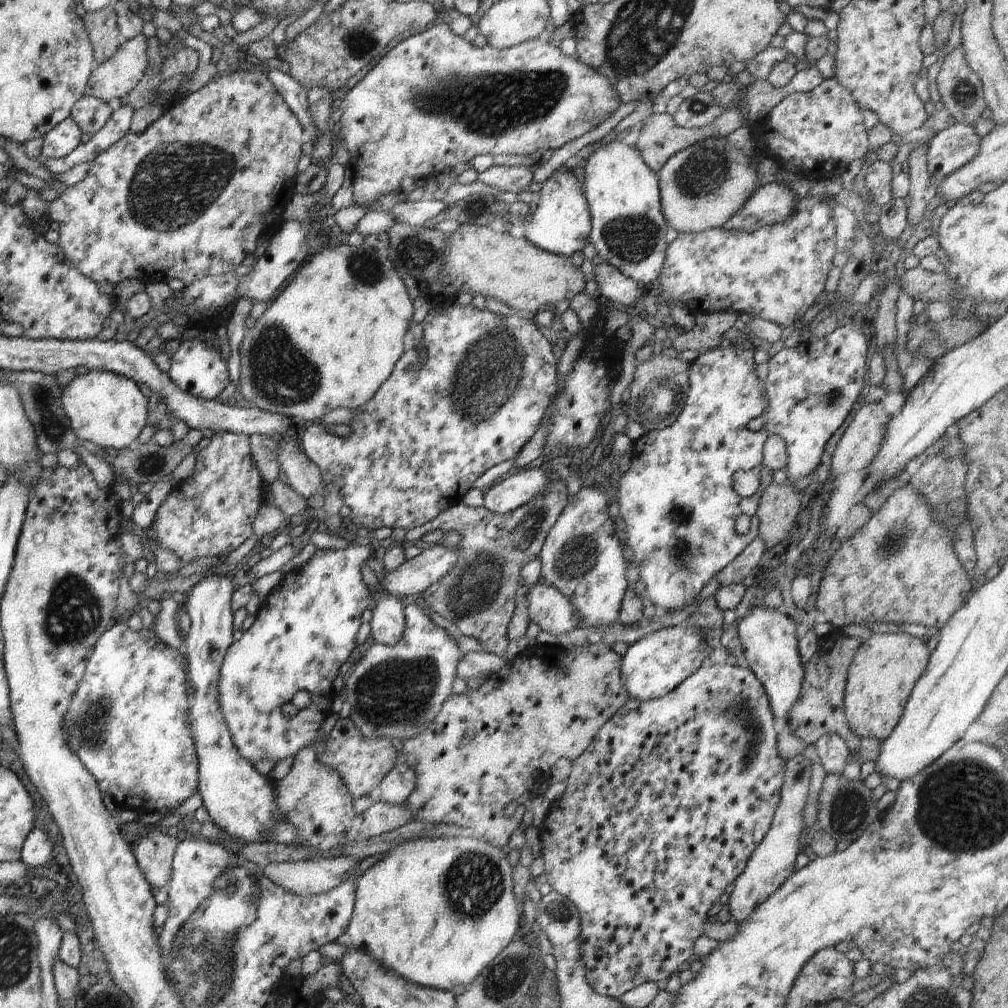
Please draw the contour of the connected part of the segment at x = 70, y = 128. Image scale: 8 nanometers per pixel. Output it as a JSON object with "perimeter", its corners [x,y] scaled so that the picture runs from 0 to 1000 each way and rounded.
{"perimeter":[[[70,116],[43,134],[41,154],[58,158],[70,153],[80,143],[81,129]]]}

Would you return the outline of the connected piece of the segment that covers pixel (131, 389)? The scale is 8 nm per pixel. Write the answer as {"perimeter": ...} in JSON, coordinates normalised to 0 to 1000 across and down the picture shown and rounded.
{"perimeter":[[[89,368],[76,373],[62,386],[62,403],[77,436],[92,438],[111,449],[129,444],[137,431],[149,422],[147,395],[139,389],[138,382],[110,368]]]}

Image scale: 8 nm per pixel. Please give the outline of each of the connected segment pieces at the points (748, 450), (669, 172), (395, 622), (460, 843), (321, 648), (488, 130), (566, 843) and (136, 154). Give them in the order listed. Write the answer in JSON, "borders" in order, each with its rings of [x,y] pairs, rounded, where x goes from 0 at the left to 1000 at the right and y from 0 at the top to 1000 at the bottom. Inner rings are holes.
{"borders":[[[[730,341],[727,344],[722,345],[708,345],[700,347],[695,353],[692,353],[690,357],[687,358],[684,363],[684,385],[683,391],[680,392],[680,401],[676,406],[675,412],[671,415],[671,419],[667,423],[646,428],[640,430],[635,436],[628,438],[625,450],[627,451],[627,460],[625,460],[625,466],[622,469],[612,473],[606,482],[607,496],[611,496],[615,502],[614,510],[617,516],[620,518],[620,526],[615,529],[618,540],[622,540],[626,546],[628,546],[629,558],[633,559],[633,565],[635,575],[639,578],[641,583],[641,591],[645,594],[648,601],[657,603],[661,607],[667,607],[667,605],[677,605],[681,601],[685,601],[696,587],[696,583],[710,572],[712,567],[715,567],[732,550],[736,550],[751,533],[753,533],[753,515],[751,514],[752,500],[755,494],[755,490],[758,486],[762,485],[765,479],[767,479],[767,468],[760,462],[757,462],[756,444],[758,438],[762,435],[763,431],[757,425],[750,429],[742,427],[742,421],[745,417],[753,416],[757,414],[757,411],[761,409],[763,405],[763,398],[760,393],[759,381],[753,377],[751,372],[751,362],[748,359],[748,345],[743,342]],[[754,462],[755,478],[754,483],[750,486],[750,490],[742,494],[734,494],[732,490],[729,490],[726,483],[726,472],[728,468],[732,466],[742,467],[746,464]],[[734,510],[741,510],[746,515],[744,526],[741,530],[731,530],[729,526],[729,518]]],[[[716,135],[698,137],[669,153],[657,169],[650,173],[655,185],[657,212],[663,223],[673,231],[692,231],[718,224],[730,210],[738,206],[738,200],[748,192],[748,188],[754,187],[751,165],[746,165],[745,155],[737,153],[730,145],[725,145]]],[[[377,588],[366,618],[369,633],[381,641],[393,641],[395,635],[401,633],[401,619],[403,615],[397,593]]],[[[444,830],[444,831],[413,831],[413,833],[403,833],[395,839],[385,842],[381,851],[371,857],[369,861],[363,863],[353,875],[352,882],[352,897],[350,902],[350,909],[347,917],[342,924],[342,927],[335,930],[335,937],[340,938],[355,940],[359,944],[363,944],[367,950],[371,950],[379,960],[391,964],[393,968],[401,970],[403,974],[409,974],[413,978],[419,980],[431,980],[431,982],[440,982],[446,984],[452,978],[462,978],[470,974],[472,968],[476,964],[488,956],[488,952],[505,938],[506,935],[510,933],[510,927],[514,926],[515,921],[519,918],[519,908],[514,899],[514,893],[510,889],[509,883],[509,861],[506,859],[502,851],[502,843],[484,837],[480,833],[467,830]]],[[[350,540],[345,541],[343,544],[337,544],[332,546],[313,546],[313,549],[306,556],[306,559],[294,565],[293,567],[288,567],[282,569],[281,573],[277,579],[264,591],[259,600],[251,619],[242,626],[242,630],[236,637],[232,637],[226,646],[224,646],[224,651],[219,660],[219,667],[216,677],[216,696],[218,696],[218,702],[220,702],[220,710],[224,714],[224,720],[230,728],[230,735],[234,740],[234,743],[238,746],[238,749],[249,756],[250,758],[258,756],[258,754],[272,754],[274,757],[276,754],[286,752],[291,750],[291,752],[298,746],[302,744],[304,740],[310,738],[310,742],[313,743],[314,739],[321,736],[321,732],[317,734],[316,724],[317,719],[329,709],[329,694],[333,690],[330,686],[330,677],[336,670],[337,662],[344,656],[346,656],[347,650],[351,643],[353,643],[353,631],[355,631],[355,625],[359,621],[359,609],[365,603],[367,599],[368,591],[372,589],[369,583],[361,578],[359,573],[359,563],[365,561],[367,552],[370,550],[370,546],[367,546],[367,542],[352,542]],[[298,685],[304,685],[308,687],[313,696],[304,704],[298,704],[290,712],[285,712],[280,707],[280,700],[286,698],[290,694],[290,690]]],[[[433,22],[423,31],[413,36],[407,36],[404,40],[399,40],[397,44],[391,46],[387,52],[374,62],[373,65],[343,93],[339,99],[337,108],[339,115],[334,124],[341,146],[347,151],[346,164],[351,169],[352,179],[349,183],[351,187],[351,200],[349,204],[365,205],[371,202],[375,196],[395,190],[398,188],[399,179],[403,176],[411,178],[431,177],[433,173],[438,173],[440,167],[450,168],[453,163],[463,162],[475,154],[493,155],[497,153],[526,154],[534,149],[552,149],[566,140],[576,137],[579,133],[591,128],[597,121],[600,121],[607,112],[611,111],[617,103],[615,93],[611,87],[603,81],[601,75],[597,75],[593,69],[578,63],[575,60],[560,55],[554,45],[540,41],[538,37],[518,42],[512,46],[502,48],[502,50],[492,50],[486,46],[473,48],[468,43],[462,42],[457,36],[452,36],[441,23]]],[[[699,657],[687,669],[683,671],[675,681],[671,681],[667,687],[657,690],[656,692],[633,696],[633,694],[625,693],[619,700],[617,700],[605,714],[603,714],[589,732],[589,735],[583,740],[583,743],[576,749],[567,755],[567,766],[563,773],[561,775],[562,784],[560,785],[560,790],[555,793],[555,795],[549,798],[546,808],[540,812],[540,815],[533,820],[534,830],[536,835],[539,837],[537,850],[540,853],[540,866],[543,868],[544,877],[548,881],[548,884],[563,891],[571,903],[573,903],[575,909],[575,929],[573,929],[573,938],[575,940],[575,950],[577,950],[577,956],[580,960],[580,970],[583,977],[592,986],[599,989],[613,991],[617,986],[624,984],[626,981],[631,980],[635,976],[641,974],[655,974],[655,972],[661,972],[661,970],[666,970],[670,966],[673,966],[678,959],[683,956],[685,949],[688,947],[688,936],[694,929],[697,928],[697,920],[702,914],[702,904],[713,895],[716,887],[719,886],[720,881],[730,874],[730,871],[734,870],[734,867],[738,865],[742,853],[746,850],[746,847],[750,844],[750,841],[754,838],[754,835],[758,832],[758,829],[762,826],[765,821],[766,813],[768,813],[768,808],[775,792],[775,783],[777,780],[778,764],[780,764],[780,754],[772,748],[772,742],[770,742],[770,724],[768,724],[768,710],[764,702],[764,698],[756,679],[752,676],[752,673],[748,670],[745,664],[742,662],[736,663],[732,660],[725,659],[706,659],[704,657]]],[[[246,69],[234,70],[234,71],[225,71],[222,74],[218,75],[218,77],[211,77],[208,79],[202,87],[196,89],[196,91],[192,91],[192,93],[186,93],[181,97],[181,101],[175,102],[175,104],[169,104],[164,108],[163,112],[161,113],[160,117],[157,117],[155,121],[149,123],[141,133],[131,133],[127,132],[123,137],[121,137],[118,141],[115,141],[112,145],[109,145],[107,149],[103,149],[102,153],[99,153],[93,159],[93,161],[89,162],[89,169],[87,169],[87,173],[85,173],[85,177],[75,183],[75,185],[66,186],[56,198],[50,200],[48,202],[48,218],[54,222],[58,222],[60,224],[60,236],[58,242],[65,248],[65,257],[67,260],[71,262],[81,272],[85,274],[91,280],[95,280],[98,282],[100,280],[109,280],[113,284],[117,283],[119,280],[123,280],[129,277],[135,277],[143,281],[143,283],[147,283],[148,281],[155,281],[156,279],[160,279],[163,281],[167,281],[171,277],[180,278],[184,284],[188,284],[190,280],[194,278],[198,278],[200,276],[210,274],[210,273],[222,273],[234,268],[240,262],[240,260],[247,254],[252,253],[252,250],[256,244],[256,238],[260,234],[264,233],[265,231],[271,231],[280,223],[280,212],[282,211],[283,205],[286,203],[286,200],[290,198],[290,194],[293,192],[293,178],[294,175],[297,173],[295,169],[295,164],[299,159],[300,153],[300,144],[304,139],[304,134],[298,124],[298,121],[294,118],[292,111],[288,109],[288,107],[284,104],[284,101],[280,98],[280,95],[276,93],[274,87],[270,85],[270,81],[266,79],[264,73],[262,73],[259,69],[255,69],[253,71],[246,71]]]]}

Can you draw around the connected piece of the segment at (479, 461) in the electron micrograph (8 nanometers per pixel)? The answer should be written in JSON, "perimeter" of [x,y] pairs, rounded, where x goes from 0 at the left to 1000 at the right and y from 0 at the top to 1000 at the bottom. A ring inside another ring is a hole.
{"perimeter":[[[444,303],[438,310],[429,307],[421,315],[418,325],[415,328],[415,343],[410,347],[401,349],[393,359],[389,372],[375,385],[371,394],[361,403],[353,405],[351,415],[347,419],[347,431],[341,434],[329,432],[318,419],[313,419],[308,423],[297,438],[299,446],[304,453],[315,462],[318,468],[319,480],[322,485],[327,478],[335,484],[339,492],[339,498],[348,506],[346,516],[351,521],[365,528],[371,528],[376,524],[387,525],[398,524],[407,527],[408,525],[420,522],[428,518],[444,506],[446,502],[458,499],[460,491],[468,484],[468,480],[486,464],[506,455],[512,455],[520,440],[532,431],[542,407],[549,401],[554,387],[553,357],[550,354],[546,339],[537,331],[532,321],[523,315],[500,313],[490,312],[485,308],[475,308],[469,303],[456,304]],[[417,349],[423,349],[425,355],[419,359]]]}

